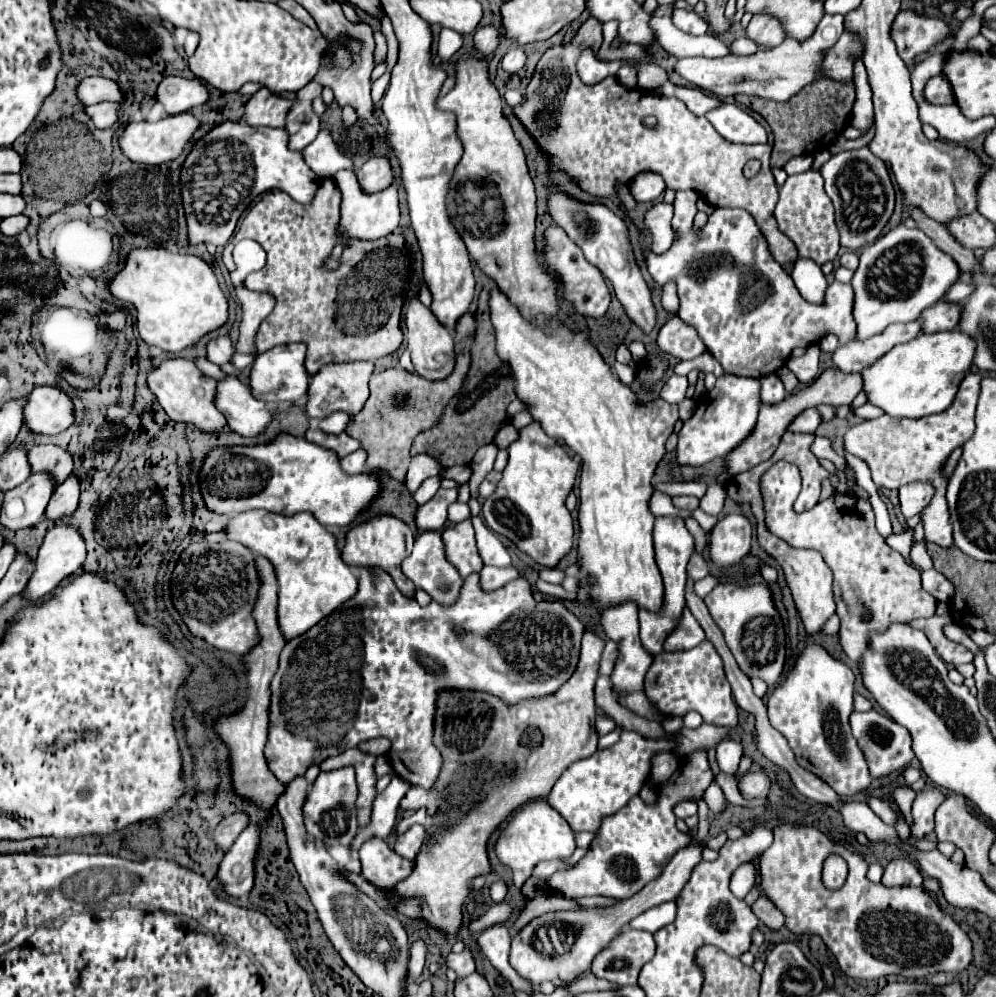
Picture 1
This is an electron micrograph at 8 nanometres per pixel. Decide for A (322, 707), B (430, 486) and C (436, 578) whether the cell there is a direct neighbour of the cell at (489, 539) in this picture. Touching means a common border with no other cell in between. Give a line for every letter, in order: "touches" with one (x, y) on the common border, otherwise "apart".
A: touches (476, 542)
B: apart
C: apart

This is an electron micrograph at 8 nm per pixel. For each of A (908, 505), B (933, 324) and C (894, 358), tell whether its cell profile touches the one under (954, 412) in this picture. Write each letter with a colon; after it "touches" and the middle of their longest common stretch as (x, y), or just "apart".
A: touches (923, 481)
B: apart
C: touches (933, 412)

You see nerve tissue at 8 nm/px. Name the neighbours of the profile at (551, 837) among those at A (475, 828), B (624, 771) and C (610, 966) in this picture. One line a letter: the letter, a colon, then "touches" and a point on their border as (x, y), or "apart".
A: touches (520, 806)
B: touches (556, 810)
C: apart

